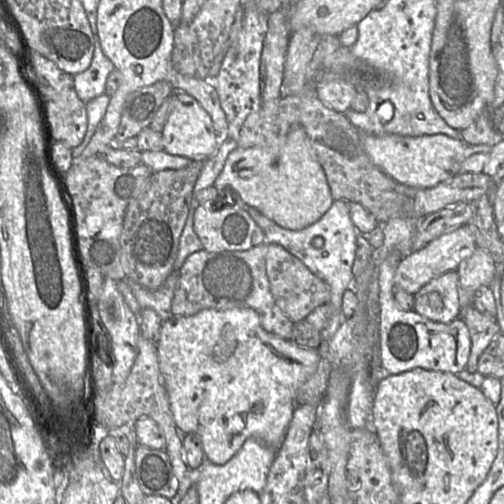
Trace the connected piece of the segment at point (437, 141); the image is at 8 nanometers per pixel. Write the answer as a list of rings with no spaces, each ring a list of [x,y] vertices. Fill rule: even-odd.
[[[397,134],[364,135],[364,149],[372,163],[397,182],[413,188],[431,188],[460,174],[467,144],[444,134],[401,136]]]

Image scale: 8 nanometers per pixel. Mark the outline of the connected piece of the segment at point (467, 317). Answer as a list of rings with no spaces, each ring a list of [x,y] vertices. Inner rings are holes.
[[[473,305],[464,308],[460,317],[466,324],[471,350],[466,368],[469,372],[477,371],[478,360],[492,339],[500,333],[496,317],[479,312]]]

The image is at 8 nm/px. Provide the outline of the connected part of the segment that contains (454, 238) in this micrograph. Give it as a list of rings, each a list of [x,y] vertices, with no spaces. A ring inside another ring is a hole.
[[[461,226],[448,234],[431,241],[417,252],[412,252],[402,258],[394,277],[395,289],[403,290],[415,295],[424,285],[433,278],[449,271],[456,271],[459,264],[469,258],[477,248],[475,237],[468,226]]]

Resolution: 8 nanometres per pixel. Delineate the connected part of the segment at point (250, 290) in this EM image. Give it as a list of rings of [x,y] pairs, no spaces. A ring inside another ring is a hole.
[[[263,243],[245,251],[212,253],[202,249],[189,255],[180,269],[178,284],[171,302],[172,315],[192,316],[204,309],[251,308],[258,313],[261,325],[267,332],[285,340],[292,340],[294,323],[281,311],[270,291],[266,273],[266,252],[267,245]]]

